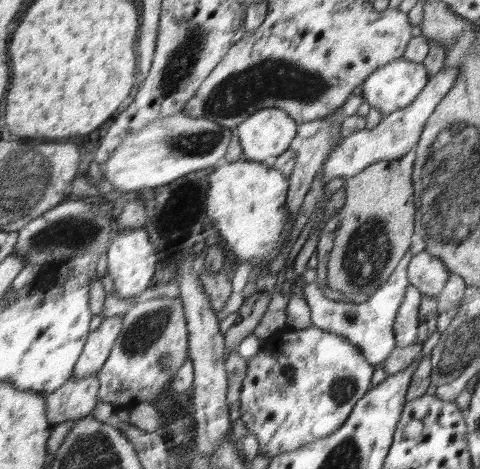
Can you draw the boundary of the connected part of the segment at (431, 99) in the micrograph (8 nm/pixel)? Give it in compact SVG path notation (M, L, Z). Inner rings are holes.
M456 65L449 66L447 69L440 69L433 77L428 79L427 86L409 107L392 112L392 115L387 115L373 130L360 130L360 132L348 136L348 138L343 138L340 146L336 146L336 150L322 166L322 169L324 169L322 181L326 184L336 177L346 179L359 175L360 172L383 159L402 159L413 153L418 146L420 136L423 135L428 120L435 113L435 109L440 102L448 95L451 88L455 86L459 73L459 68Z

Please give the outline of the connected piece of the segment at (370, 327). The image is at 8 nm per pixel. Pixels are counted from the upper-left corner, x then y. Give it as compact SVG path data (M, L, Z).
M412 252L404 255L398 266L395 268L394 274L382 284L378 290L364 303L345 303L342 301L334 301L326 298L322 290L313 281L303 286L305 299L311 308L311 320L324 326L324 330L343 336L347 341L351 341L353 345L360 348L360 352L371 361L372 364L380 366L382 362L388 358L388 355L394 350L395 340L392 326L398 308L404 300L404 293L408 288L409 280L407 270L409 262L413 257Z

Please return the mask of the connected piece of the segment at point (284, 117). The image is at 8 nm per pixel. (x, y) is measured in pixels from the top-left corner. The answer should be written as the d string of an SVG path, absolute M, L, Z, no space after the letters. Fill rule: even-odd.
M266 108L254 112L238 127L242 158L258 163L272 163L288 146L294 144L298 122L283 109Z

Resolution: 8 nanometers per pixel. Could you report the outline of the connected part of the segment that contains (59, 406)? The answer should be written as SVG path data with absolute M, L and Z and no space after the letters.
M98 375L84 380L68 380L65 386L48 395L46 410L51 426L92 415L98 406L102 382Z

